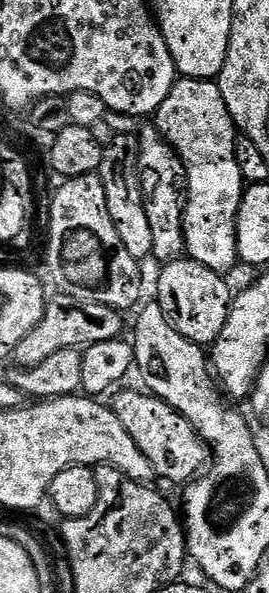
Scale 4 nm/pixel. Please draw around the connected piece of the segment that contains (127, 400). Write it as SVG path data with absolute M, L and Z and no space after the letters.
M116 391L115 401L110 401L109 407L117 414L121 426L125 426L129 438L137 442L137 450L149 458L156 477L160 481L168 480L171 484L186 485L204 471L209 460L208 445L204 444L197 429L177 409L157 396L138 391Z

